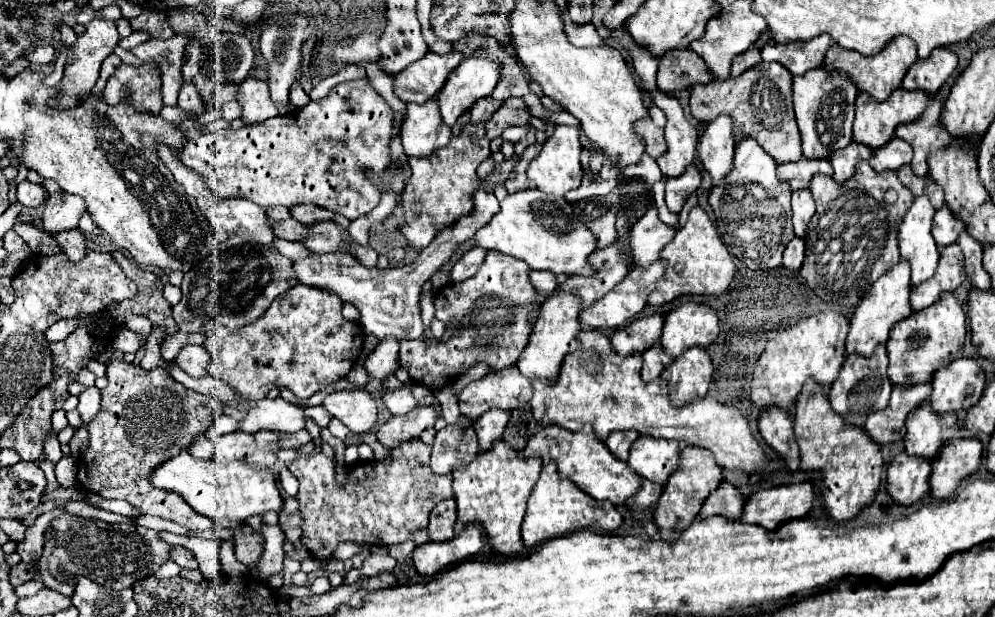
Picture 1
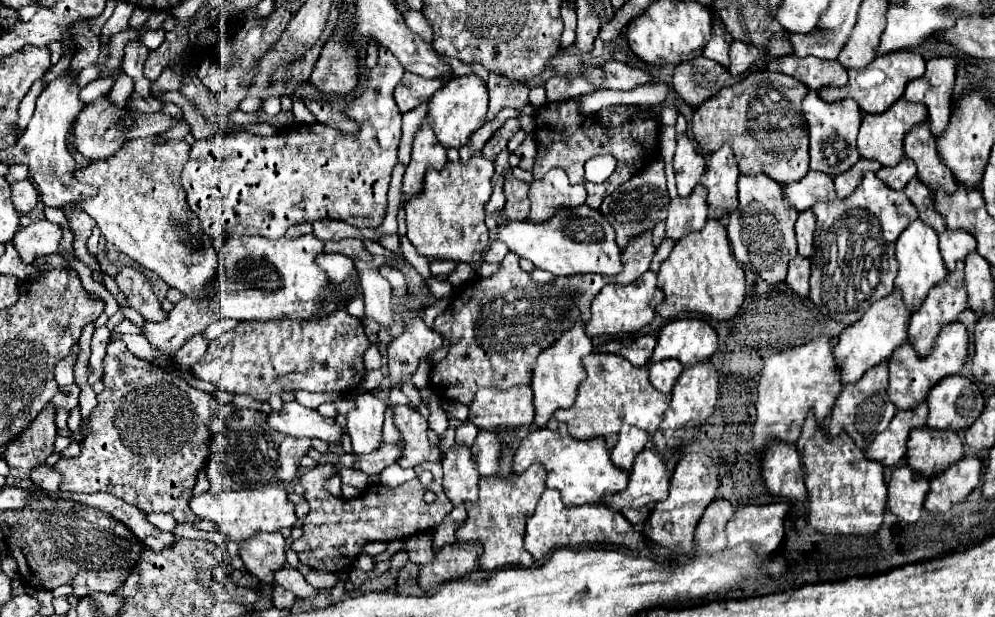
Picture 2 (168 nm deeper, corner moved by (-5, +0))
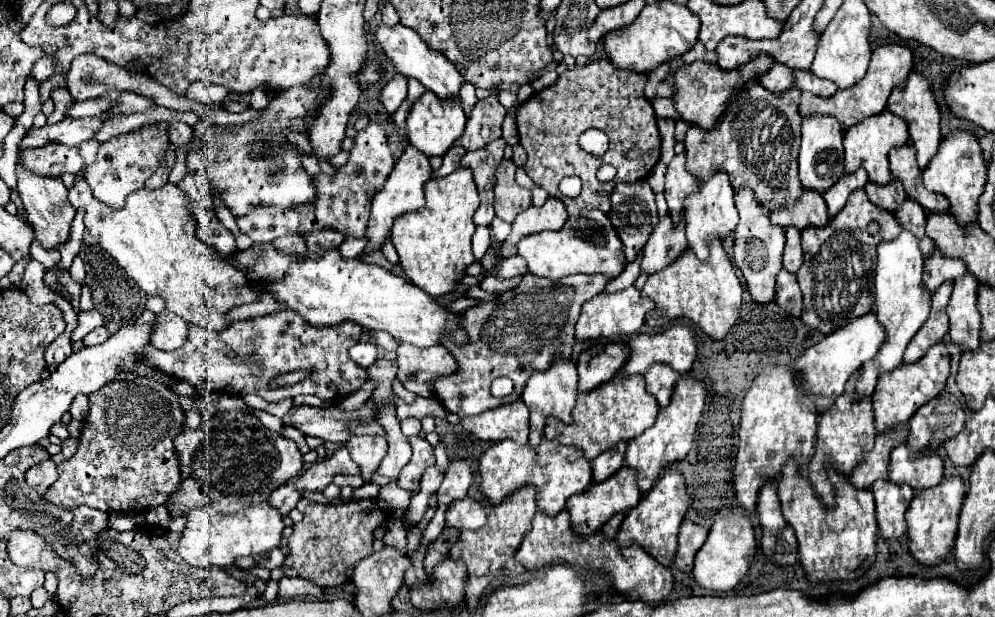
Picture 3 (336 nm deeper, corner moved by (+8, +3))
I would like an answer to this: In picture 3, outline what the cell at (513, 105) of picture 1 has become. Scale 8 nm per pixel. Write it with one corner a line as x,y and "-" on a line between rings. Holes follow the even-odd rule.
500,137
500,139
494,139
490,145
486,145
486,149
482,149
482,151
480,149
478,151
468,151
462,157
460,163
464,167
472,169
474,183
476,183
478,191
490,189
494,185
494,171
496,171
496,167
502,161
504,147
506,147
506,141

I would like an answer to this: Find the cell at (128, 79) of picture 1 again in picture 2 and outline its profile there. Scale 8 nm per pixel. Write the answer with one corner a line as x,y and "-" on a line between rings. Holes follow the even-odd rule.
101,96
77,116
67,146
73,146
87,160
111,158
125,142
123,132
119,132
119,116
123,116
123,108
115,108

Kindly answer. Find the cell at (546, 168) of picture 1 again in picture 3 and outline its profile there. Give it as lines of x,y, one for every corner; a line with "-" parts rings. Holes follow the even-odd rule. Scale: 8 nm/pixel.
548,197
542,207
532,205
530,209
524,209
522,213
518,213
516,221
512,223
512,233
502,243
500,255
502,257
514,255
516,253
516,243
526,235
546,231
546,229
562,229
566,219
568,219
566,207
558,197
556,199

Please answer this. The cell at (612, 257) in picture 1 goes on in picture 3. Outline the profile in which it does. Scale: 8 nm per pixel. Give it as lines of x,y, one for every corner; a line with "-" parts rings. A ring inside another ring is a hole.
528,273
522,277
520,285
516,285
514,289
498,293
498,301
478,301
478,305
474,305
458,315
458,327
464,329
468,335
466,345
454,345
454,339
448,333
442,333
442,343
454,355
454,359
458,363
458,371
450,377
434,379
434,385
432,385
434,397
450,413
456,413
458,417
478,415
482,411
488,411
488,409
494,409
498,405
518,399
528,377
534,373
534,369
548,369
554,353
560,353
562,357
570,357
572,345
574,345
574,325
578,321
582,303
588,301
590,297
602,293
610,281
612,279
602,277
602,275
570,275
562,281
550,281
546,277
-
498,377
510,377
514,381
514,391
510,395
494,397
490,393
490,385

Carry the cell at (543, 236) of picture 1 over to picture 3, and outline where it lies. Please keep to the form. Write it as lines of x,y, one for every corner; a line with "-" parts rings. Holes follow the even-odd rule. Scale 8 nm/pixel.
586,211
578,217
568,217
560,231
540,231
518,241
518,255
526,259
528,273
560,281
574,273
604,273
618,277
626,265
622,241
618,239
610,219
602,211

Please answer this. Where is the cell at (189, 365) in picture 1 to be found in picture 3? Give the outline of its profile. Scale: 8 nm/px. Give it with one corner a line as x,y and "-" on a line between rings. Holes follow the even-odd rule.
148,297
146,309
150,309
160,321
160,325
152,333
152,345
162,351
180,349
188,339
188,325
178,323
180,317
166,311
162,297

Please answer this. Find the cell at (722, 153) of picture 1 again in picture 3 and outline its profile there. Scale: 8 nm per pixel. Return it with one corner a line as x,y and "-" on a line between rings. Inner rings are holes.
712,173
712,177
704,183
700,183
698,191
692,193
690,197
686,197
686,209
684,209
684,221
686,221
686,237
688,237
688,245
692,247
692,251
696,253
696,257
700,257
702,261
708,259
708,249
706,249
706,241
710,237
726,237
732,235
734,227
738,225
738,211
734,207
734,199
732,199
732,185
726,177
726,173

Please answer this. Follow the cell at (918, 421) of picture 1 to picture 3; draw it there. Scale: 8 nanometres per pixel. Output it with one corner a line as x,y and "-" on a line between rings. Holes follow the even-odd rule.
904,443
890,455
890,481
908,483
916,491
938,485
942,481
942,469
940,455
912,455

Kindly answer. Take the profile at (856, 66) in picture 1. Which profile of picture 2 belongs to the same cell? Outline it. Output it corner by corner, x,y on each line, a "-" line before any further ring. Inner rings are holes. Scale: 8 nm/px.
897,50
897,52
889,52
889,54
879,56
867,68
851,70
847,86
843,86
843,88
821,88
817,94
827,104
841,102
845,98
853,98
859,104
861,112
883,114
885,110
889,110
903,96
907,82
923,76
923,72
925,72
925,60
923,60
921,54
907,52
907,50

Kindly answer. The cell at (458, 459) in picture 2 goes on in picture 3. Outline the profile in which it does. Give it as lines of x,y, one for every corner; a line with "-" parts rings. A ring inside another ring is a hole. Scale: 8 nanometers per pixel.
472,497
454,499
446,509
446,525
452,525
456,529
480,529
484,523
484,507

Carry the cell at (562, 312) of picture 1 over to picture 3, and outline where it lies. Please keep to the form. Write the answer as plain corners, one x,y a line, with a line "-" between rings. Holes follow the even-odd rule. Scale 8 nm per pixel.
554,355
552,365
546,371
534,371
532,377
528,379
524,391
522,391
522,401
526,403
530,411
530,445
538,447
540,437
544,435
544,423
546,417
556,417
564,423
570,423
570,411
576,405
576,391
578,391
578,373
576,373
576,363
572,359
558,359

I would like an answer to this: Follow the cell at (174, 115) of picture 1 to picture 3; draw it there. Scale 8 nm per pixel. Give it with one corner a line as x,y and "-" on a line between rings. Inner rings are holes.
100,113
94,117
64,117
62,121
54,123
54,125
44,125
38,129
30,129
28,137
22,139
20,147
42,147
46,141
56,141
62,145
70,145
70,147
78,147
84,141
90,141
100,127
104,125
104,121
112,119
112,115

